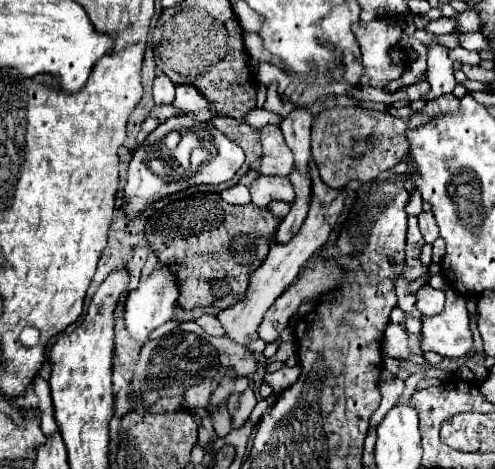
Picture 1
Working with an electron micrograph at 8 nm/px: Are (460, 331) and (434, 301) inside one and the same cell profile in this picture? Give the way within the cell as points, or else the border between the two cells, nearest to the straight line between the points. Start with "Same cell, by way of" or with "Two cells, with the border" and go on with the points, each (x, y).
Two cells, with the border (420, 315), (437, 315), (444, 311), (445, 292)

